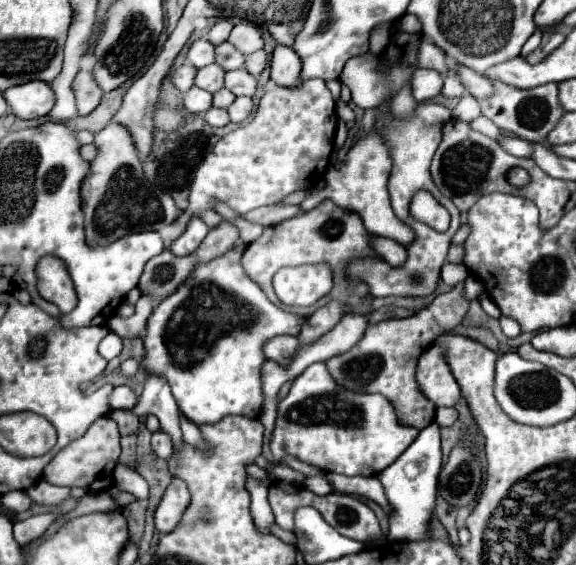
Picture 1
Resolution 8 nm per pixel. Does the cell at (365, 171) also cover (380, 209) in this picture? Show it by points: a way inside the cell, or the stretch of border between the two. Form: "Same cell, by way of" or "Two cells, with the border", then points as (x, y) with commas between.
Same cell, by way of (375, 188)

